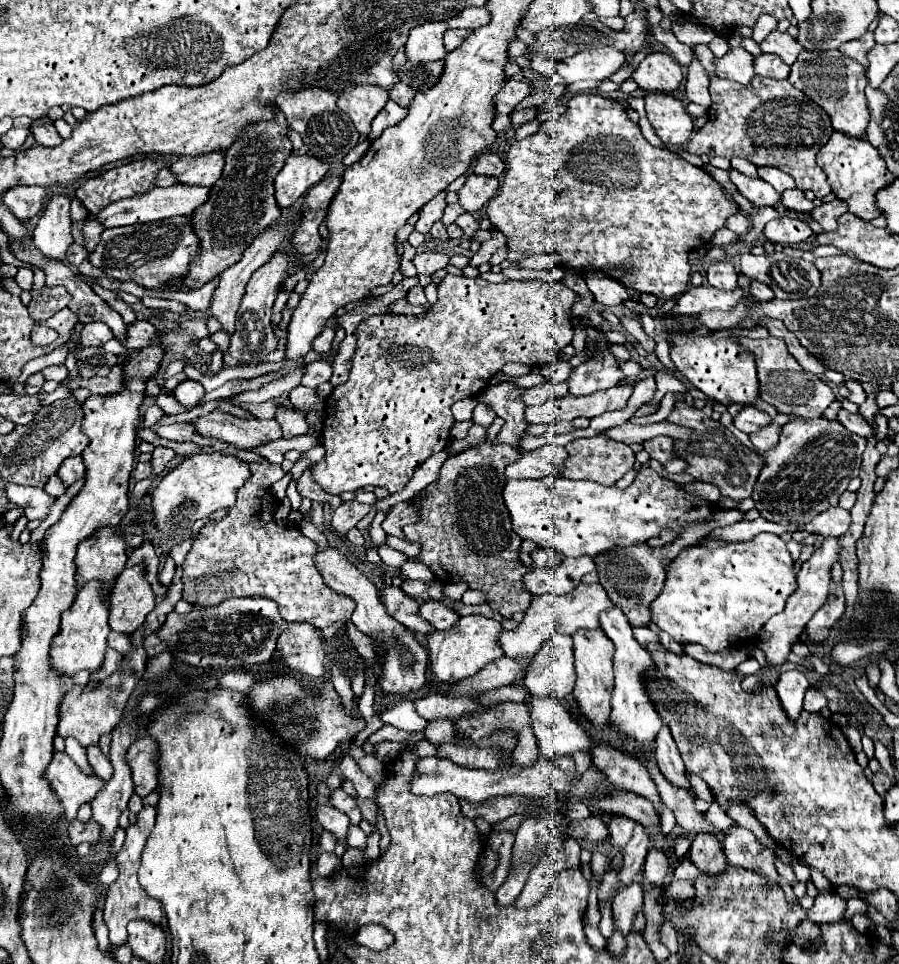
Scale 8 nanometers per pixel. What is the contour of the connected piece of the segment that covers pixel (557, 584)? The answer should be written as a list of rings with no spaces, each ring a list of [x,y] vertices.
[[[589,555],[567,557],[557,569],[531,569],[523,577],[523,589],[533,595],[565,595],[581,583],[581,577],[589,571],[595,571],[595,563]]]

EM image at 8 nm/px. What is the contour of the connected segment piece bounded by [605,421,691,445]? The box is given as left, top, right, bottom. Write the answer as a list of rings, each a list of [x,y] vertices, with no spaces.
[[[627,421],[621,427],[609,429],[605,435],[613,437],[615,441],[633,445],[633,443],[645,443],[647,439],[657,437],[657,435],[667,435],[667,437],[675,437],[675,439],[689,439],[691,429],[677,429],[677,425],[669,425],[667,421],[653,423],[653,425],[633,425]]]

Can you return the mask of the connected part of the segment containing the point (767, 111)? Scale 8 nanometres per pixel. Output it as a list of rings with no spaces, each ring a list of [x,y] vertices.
[[[755,75],[749,85],[711,77],[709,79],[709,93],[711,93],[713,103],[707,111],[707,123],[689,141],[689,145],[687,145],[689,153],[693,153],[693,155],[705,153],[709,157],[719,155],[719,157],[733,159],[733,157],[741,155],[743,147],[741,147],[739,141],[747,141],[747,161],[751,161],[753,165],[757,165],[757,167],[777,167],[777,169],[789,173],[795,179],[795,183],[801,191],[811,189],[813,193],[817,193],[817,199],[823,199],[825,195],[831,193],[831,187],[827,183],[825,173],[815,163],[815,155],[825,145],[825,141],[831,137],[833,127],[831,127],[829,115],[817,103],[807,99],[789,81],[777,81],[777,79],[759,77],[759,75]]]

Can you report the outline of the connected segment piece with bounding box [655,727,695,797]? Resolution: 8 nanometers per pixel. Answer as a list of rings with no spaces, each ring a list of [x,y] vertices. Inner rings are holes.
[[[663,727],[657,735],[657,741],[655,741],[655,759],[657,759],[657,765],[659,765],[659,771],[663,773],[663,777],[679,787],[679,789],[685,789],[691,797],[695,795],[693,793],[693,787],[689,783],[689,779],[685,777],[685,765],[681,761],[681,755],[677,753],[677,747],[675,747],[675,741],[669,733],[669,727]]]

